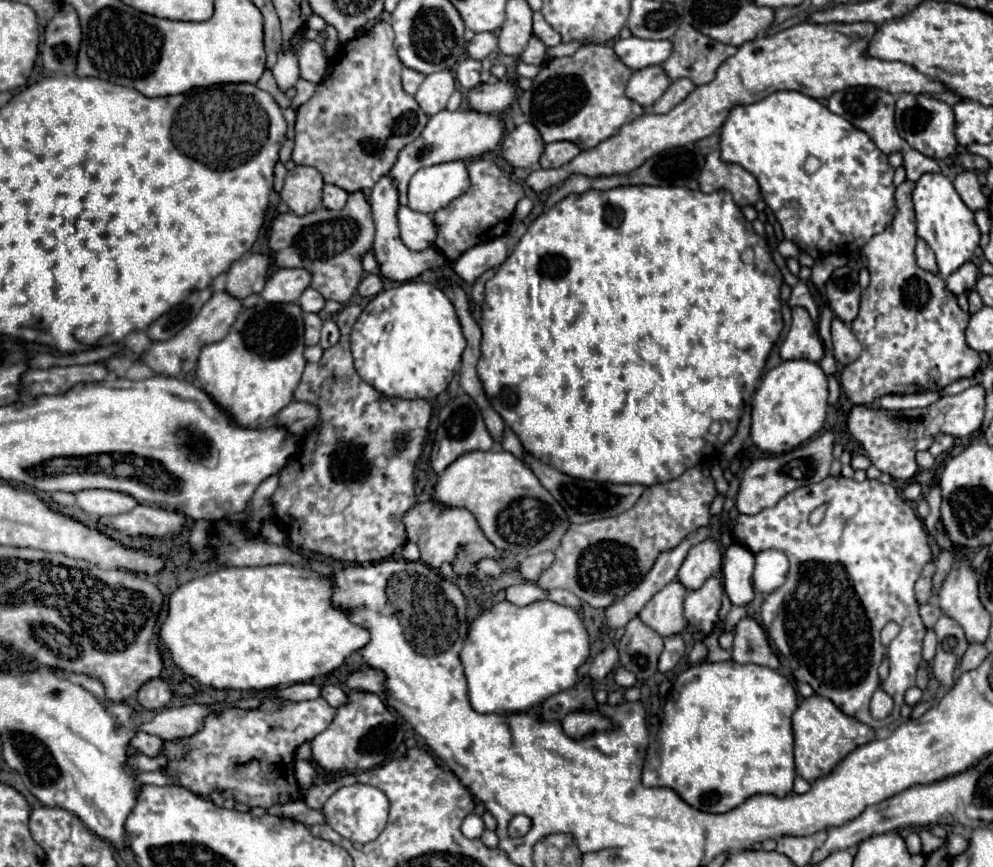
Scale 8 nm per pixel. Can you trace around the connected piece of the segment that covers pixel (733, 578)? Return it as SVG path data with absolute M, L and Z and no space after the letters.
M732 543L724 553L724 589L732 605L748 605L754 599L752 589L752 569L754 553L742 549L742 545Z

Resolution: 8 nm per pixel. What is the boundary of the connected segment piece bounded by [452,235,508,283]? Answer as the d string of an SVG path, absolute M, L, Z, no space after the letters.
M502 235L488 243L480 243L468 249L464 255L452 261L452 269L466 283L474 283L484 271L502 265L506 257L508 257L508 235Z

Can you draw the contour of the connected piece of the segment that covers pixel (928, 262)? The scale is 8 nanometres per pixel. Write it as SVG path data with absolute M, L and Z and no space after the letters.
M918 239L916 243L916 259L918 259L918 265L930 273L938 273L938 267L936 267L936 259L934 259L934 253L932 249L924 243L924 239Z

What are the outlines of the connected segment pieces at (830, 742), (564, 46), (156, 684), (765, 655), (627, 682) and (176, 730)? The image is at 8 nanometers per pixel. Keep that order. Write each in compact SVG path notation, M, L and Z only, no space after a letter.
M812 695L804 699L796 713L792 715L794 725L794 757L796 757L796 773L806 779L808 783L826 777L836 769L836 765L856 747L866 745L874 739L874 729L860 723L858 719L852 719L850 715L844 715L832 701Z
M584 41L560 43L560 45L552 47L552 49L548 49L548 57L550 57L550 59L554 59L554 57L564 57L564 55L574 55L574 51L576 51L578 47L582 47L582 45L586 45L586 43L584 43Z
M152 679L148 683L144 683L136 695L138 703L142 709L148 709L148 711L158 711L158 709L164 709L166 705L172 703L172 689L166 681L162 679Z
M742 619L736 625L732 659L738 663L758 663L770 669L778 669L780 661L770 649L766 631L754 619Z
M618 667L616 671L614 671L614 681L616 681L616 685L620 685L620 687L632 687L632 685L636 685L636 677L630 673L630 671L626 671L624 667Z
M184 705L160 711L152 721L138 725L140 731L158 735L162 739L176 739L184 735L194 735L202 729L202 719L210 713L206 705Z

